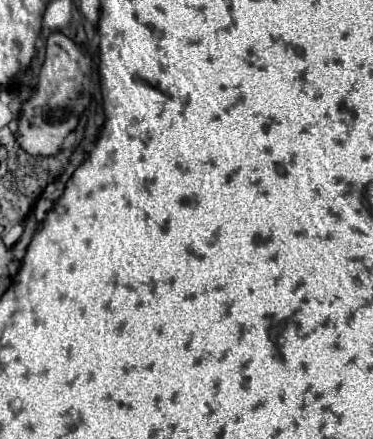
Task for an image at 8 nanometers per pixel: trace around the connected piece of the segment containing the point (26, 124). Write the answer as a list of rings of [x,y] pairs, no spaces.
[[[50,33],[46,59],[38,73],[34,95],[22,105],[18,115],[18,145],[32,155],[56,155],[64,137],[78,125],[82,111],[90,105],[90,55],[84,45],[76,45],[64,33]]]

